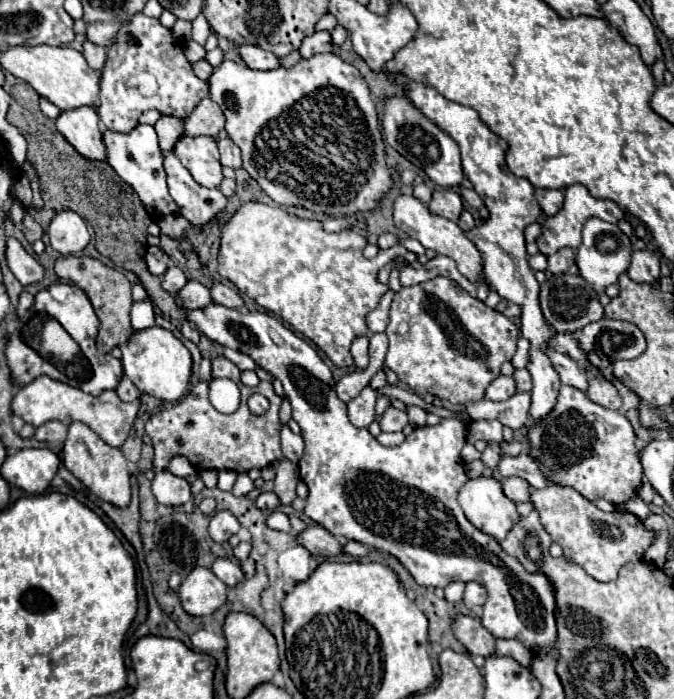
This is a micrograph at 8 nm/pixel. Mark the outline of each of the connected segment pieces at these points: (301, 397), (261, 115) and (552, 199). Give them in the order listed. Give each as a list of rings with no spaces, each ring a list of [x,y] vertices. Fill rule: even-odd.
[[[208,305],[208,309],[196,309],[192,313],[188,313],[188,319],[212,341],[220,343],[220,345],[226,345],[230,349],[236,349],[236,351],[242,351],[244,355],[252,357],[256,361],[256,365],[260,369],[264,369],[266,373],[270,373],[272,377],[276,377],[282,387],[284,387],[284,393],[292,405],[292,419],[300,425],[300,435],[306,443],[304,447],[304,457],[302,457],[302,481],[306,483],[308,487],[308,497],[306,497],[306,507],[304,507],[304,513],[316,521],[318,525],[322,525],[324,529],[328,529],[334,537],[346,537],[346,539],[354,539],[362,545],[368,545],[372,549],[380,549],[384,553],[390,553],[394,555],[406,569],[408,573],[414,577],[414,581],[418,585],[424,585],[424,587],[446,587],[450,581],[476,581],[480,585],[486,587],[488,591],[488,601],[484,603],[482,607],[482,625],[496,637],[496,639],[518,639],[526,649],[530,651],[538,651],[538,653],[550,653],[556,645],[556,619],[554,619],[554,593],[552,593],[552,583],[542,575],[542,573],[524,573],[524,567],[514,559],[514,557],[508,557],[508,553],[504,553],[498,545],[498,541],[492,541],[492,537],[488,537],[486,533],[480,533],[466,517],[464,517],[464,511],[460,509],[458,505],[458,491],[460,487],[468,481],[468,475],[464,471],[464,463],[462,463],[462,457],[460,457],[460,451],[466,443],[466,427],[458,421],[458,419],[442,419],[436,427],[420,427],[420,429],[414,429],[412,435],[406,437],[406,441],[398,447],[382,447],[376,437],[372,437],[368,433],[368,429],[358,429],[354,427],[350,421],[348,421],[348,415],[346,415],[346,403],[340,401],[336,397],[336,389],[334,389],[334,379],[332,379],[332,373],[328,369],[328,365],[318,357],[318,353],[306,343],[302,341],[300,337],[296,337],[288,327],[284,327],[278,319],[266,315],[266,313],[260,313],[260,311],[238,311],[238,309],[228,309],[224,305]]]
[[[316,53],[310,59],[300,59],[294,67],[286,69],[286,67],[278,67],[272,71],[254,71],[246,65],[238,65],[234,61],[224,59],[218,67],[214,67],[210,79],[210,97],[220,105],[224,117],[226,117],[226,131],[228,137],[240,147],[242,151],[242,161],[244,161],[244,169],[248,171],[248,175],[262,187],[262,191],[266,195],[270,195],[276,203],[280,205],[302,205],[310,211],[316,213],[326,213],[326,215],[352,215],[352,213],[362,213],[362,211],[370,211],[378,205],[378,201],[384,197],[384,193],[392,187],[392,169],[386,167],[386,155],[384,155],[384,139],[380,133],[380,125],[378,125],[378,115],[376,115],[376,107],[374,101],[370,99],[370,89],[364,81],[364,77],[360,75],[360,71],[356,67],[352,67],[350,63],[342,61],[338,55],[334,53]]]
[[[536,189],[536,199],[542,211],[550,217],[560,211],[560,205],[564,203],[564,193],[558,189]]]

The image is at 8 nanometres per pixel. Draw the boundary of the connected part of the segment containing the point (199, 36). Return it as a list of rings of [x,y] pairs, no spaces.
[[[198,15],[198,17],[192,21],[192,25],[194,25],[194,29],[192,29],[192,39],[194,39],[196,43],[204,46],[212,32],[206,17],[204,17],[204,15]]]

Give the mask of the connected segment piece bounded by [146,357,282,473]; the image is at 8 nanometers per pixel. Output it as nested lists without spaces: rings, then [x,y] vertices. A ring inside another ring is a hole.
[[[216,357],[212,359],[212,377],[226,377],[232,379],[240,391],[242,391],[242,401],[236,413],[224,415],[216,411],[208,399],[208,383],[198,381],[188,395],[184,395],[174,407],[164,409],[156,415],[150,417],[146,423],[146,435],[152,441],[154,447],[154,471],[166,469],[168,461],[174,455],[184,455],[194,467],[198,469],[232,469],[236,473],[244,473],[250,469],[262,469],[278,459],[282,459],[280,451],[280,431],[278,431],[278,411],[282,399],[274,393],[270,381],[260,381],[258,387],[246,387],[240,381],[240,369],[232,365],[226,357]],[[254,393],[262,393],[270,401],[270,409],[264,415],[252,415],[248,411],[248,397]]]

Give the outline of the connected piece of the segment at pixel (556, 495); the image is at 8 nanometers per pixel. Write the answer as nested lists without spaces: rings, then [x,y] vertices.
[[[548,485],[544,489],[530,489],[530,501],[552,541],[564,549],[570,561],[580,565],[596,581],[614,581],[620,567],[630,561],[640,561],[654,539],[654,533],[646,531],[642,521],[632,513],[604,513],[568,487]]]

